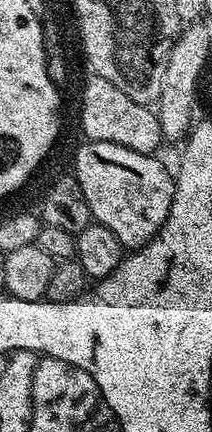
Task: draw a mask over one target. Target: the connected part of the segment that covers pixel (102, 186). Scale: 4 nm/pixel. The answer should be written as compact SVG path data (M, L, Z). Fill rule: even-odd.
M86 141L83 144L74 155L72 174L84 193L84 201L88 201L91 220L110 230L123 249L137 249L148 245L148 241L152 241L164 225L168 209L172 209L176 179L171 168L169 171L154 155L136 153L132 149L124 149L124 145L112 145L108 141Z

